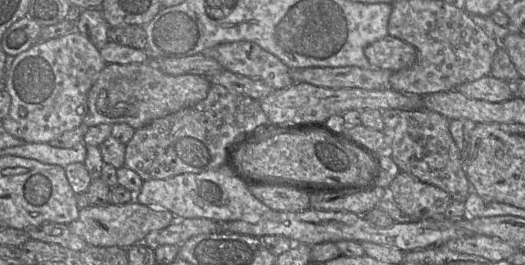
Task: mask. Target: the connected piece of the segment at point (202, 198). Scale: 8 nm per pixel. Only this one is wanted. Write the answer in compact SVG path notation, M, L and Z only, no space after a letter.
M225 166L216 170L210 170L198 174L184 173L168 179L144 181L140 192L134 195L134 198L136 199L136 202L142 205L152 208L165 209L171 212L174 215L175 220L178 218L206 218L217 223L234 220L255 223L259 221L261 216L270 209L255 198L249 188L240 179L234 176Z

